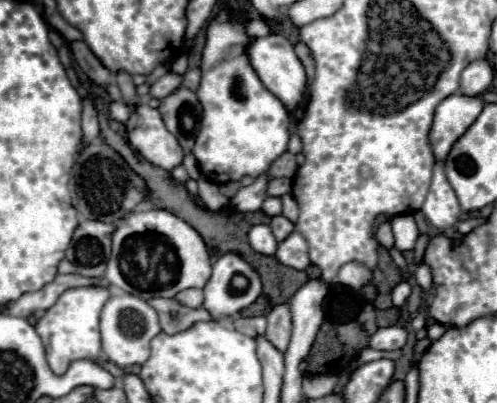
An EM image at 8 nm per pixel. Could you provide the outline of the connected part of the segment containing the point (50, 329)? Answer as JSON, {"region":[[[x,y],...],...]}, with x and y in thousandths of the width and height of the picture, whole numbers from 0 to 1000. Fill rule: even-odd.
{"region":[[[155,712],[123,732],[123,742],[70,801],[91,871],[95,901],[111,931],[127,931],[139,901],[155,891],[195,896],[203,886],[203,836],[199,836],[199,782],[203,762],[219,747],[223,722],[215,712]]]}

